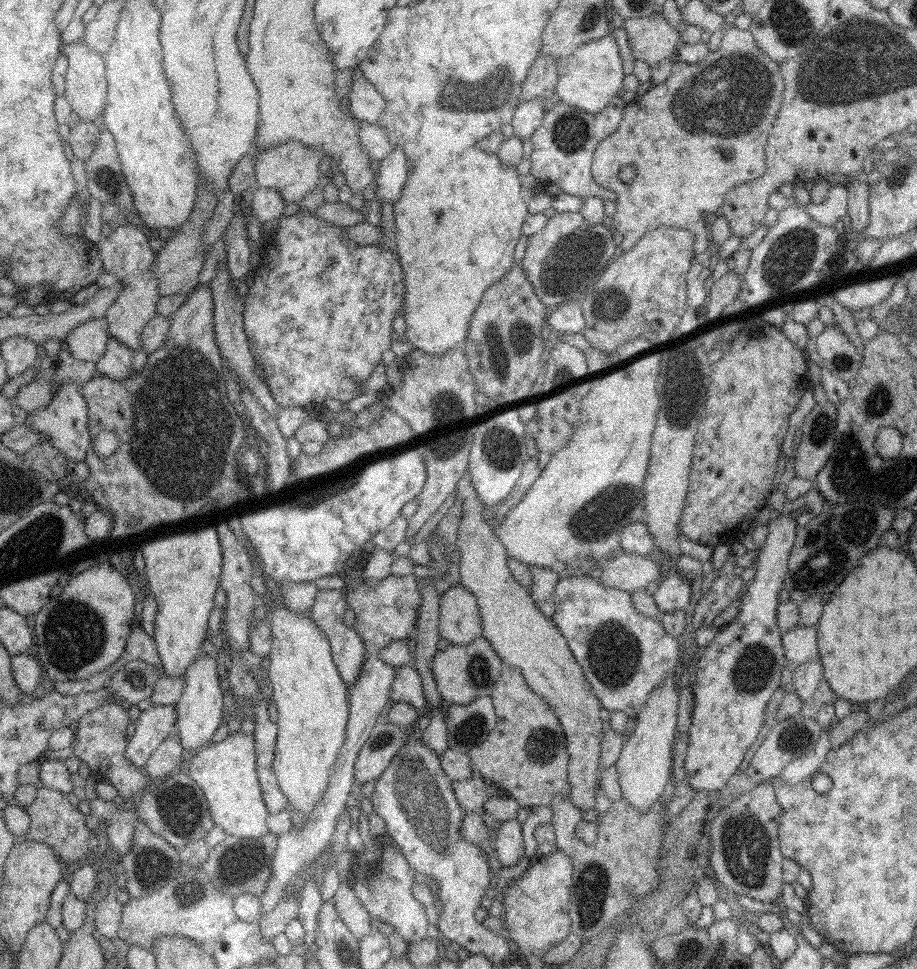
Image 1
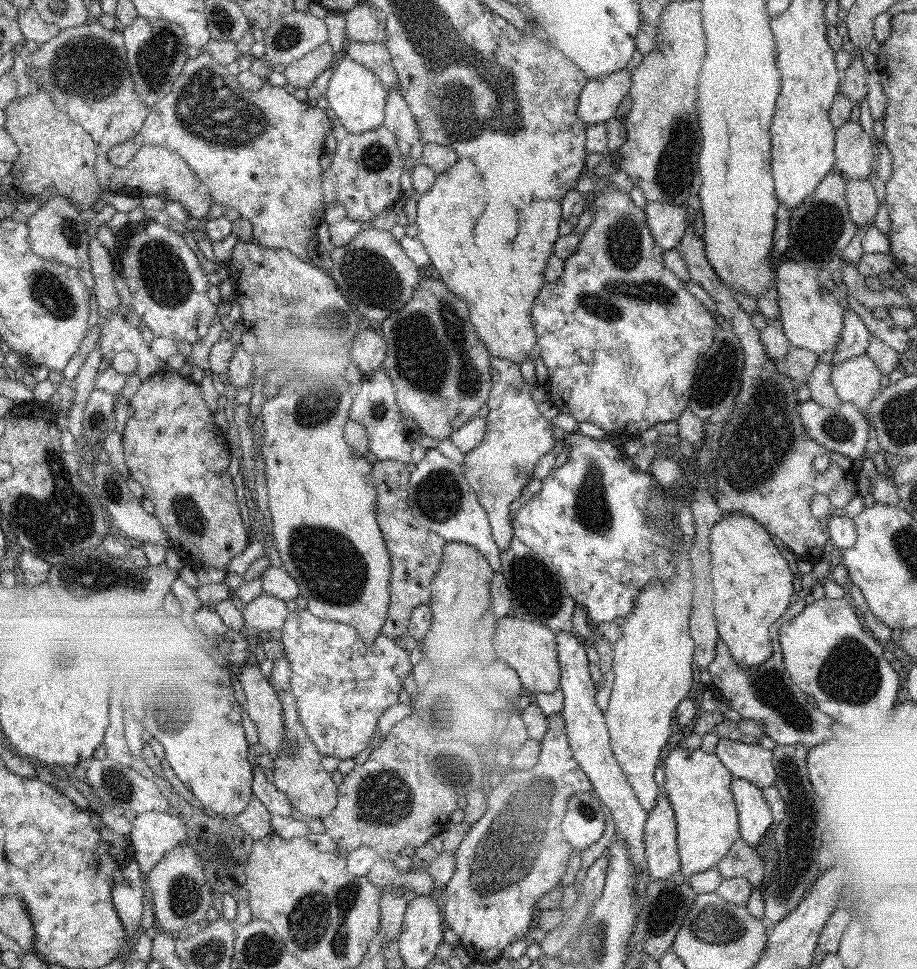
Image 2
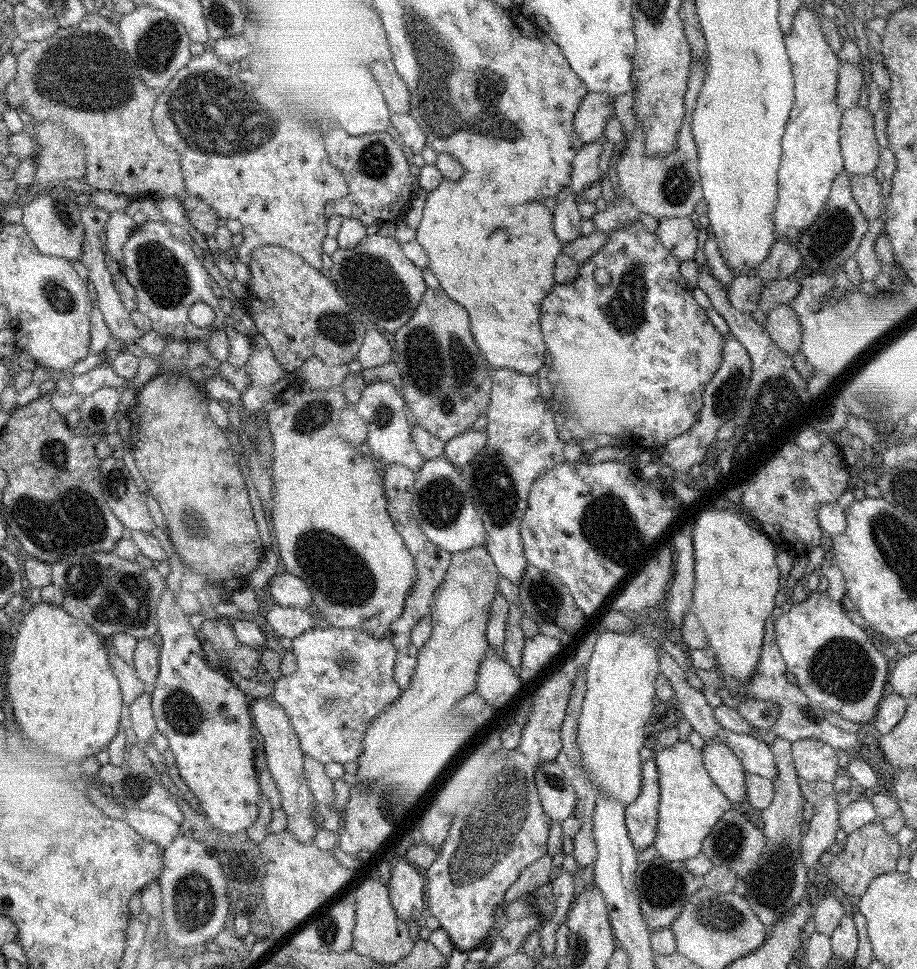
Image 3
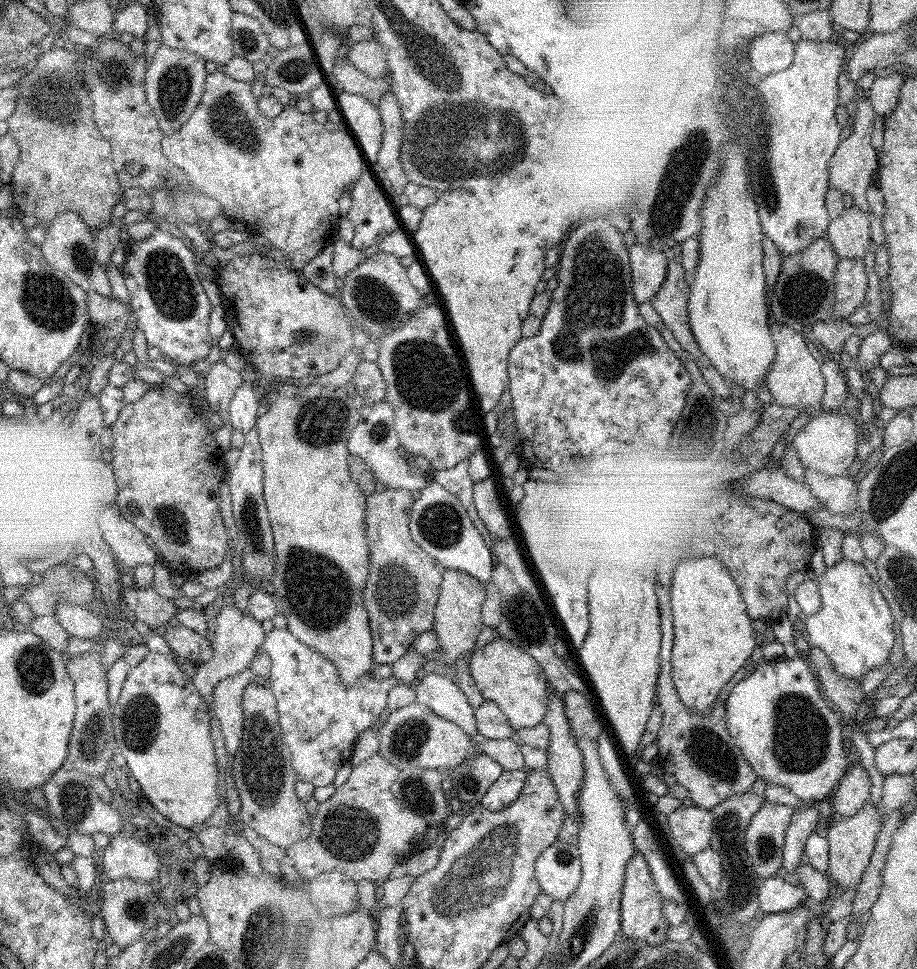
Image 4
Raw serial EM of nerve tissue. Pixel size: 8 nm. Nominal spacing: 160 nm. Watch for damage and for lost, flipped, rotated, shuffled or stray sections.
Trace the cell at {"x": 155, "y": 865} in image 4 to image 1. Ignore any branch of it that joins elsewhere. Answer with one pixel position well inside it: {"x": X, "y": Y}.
{"x": 797, "y": 771}

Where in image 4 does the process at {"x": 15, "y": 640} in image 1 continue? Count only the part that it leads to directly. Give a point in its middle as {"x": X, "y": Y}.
{"x": 896, "y": 757}

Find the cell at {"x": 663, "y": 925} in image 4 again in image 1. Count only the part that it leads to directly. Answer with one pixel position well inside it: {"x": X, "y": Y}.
{"x": 177, "y": 437}

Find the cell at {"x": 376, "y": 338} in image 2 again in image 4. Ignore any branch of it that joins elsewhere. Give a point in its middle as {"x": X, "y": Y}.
{"x": 367, "y": 380}

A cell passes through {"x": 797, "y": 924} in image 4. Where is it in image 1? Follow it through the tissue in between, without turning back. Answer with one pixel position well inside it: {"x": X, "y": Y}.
{"x": 183, "y": 960}

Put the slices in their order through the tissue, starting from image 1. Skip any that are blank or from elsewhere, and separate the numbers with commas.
1, 3, 2, 4

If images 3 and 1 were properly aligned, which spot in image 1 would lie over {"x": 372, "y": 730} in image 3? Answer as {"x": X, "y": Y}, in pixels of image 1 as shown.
{"x": 570, "y": 678}

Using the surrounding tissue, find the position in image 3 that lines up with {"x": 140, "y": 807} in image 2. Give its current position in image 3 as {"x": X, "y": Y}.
{"x": 149, "y": 816}

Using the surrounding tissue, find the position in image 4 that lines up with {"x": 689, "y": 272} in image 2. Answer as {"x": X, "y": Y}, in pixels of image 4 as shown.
{"x": 670, "y": 329}

